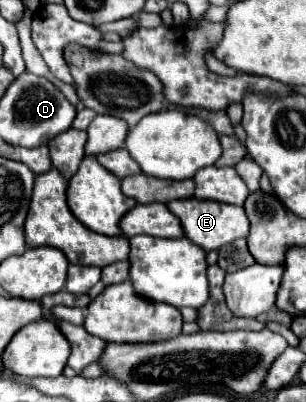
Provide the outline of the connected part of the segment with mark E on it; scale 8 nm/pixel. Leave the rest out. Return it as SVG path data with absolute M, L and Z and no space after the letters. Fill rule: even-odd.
M187 198L187 200L173 200L167 204L167 208L179 218L185 238L201 246L205 252L219 250L225 244L235 242L237 238L245 238L249 234L249 220L243 208L231 206L231 204L221 204L221 202L201 202L197 198Z

